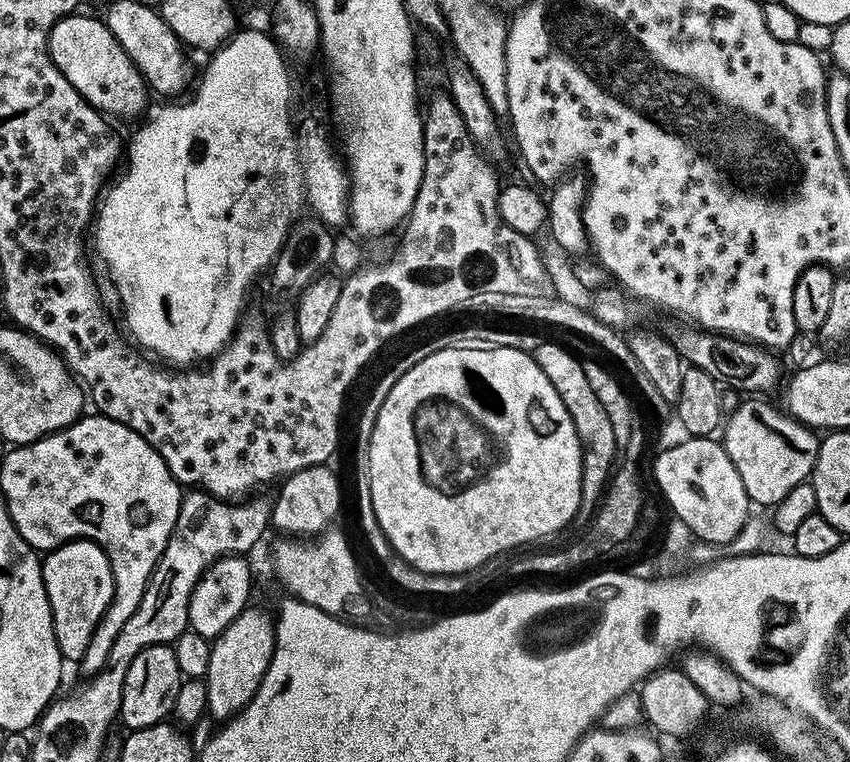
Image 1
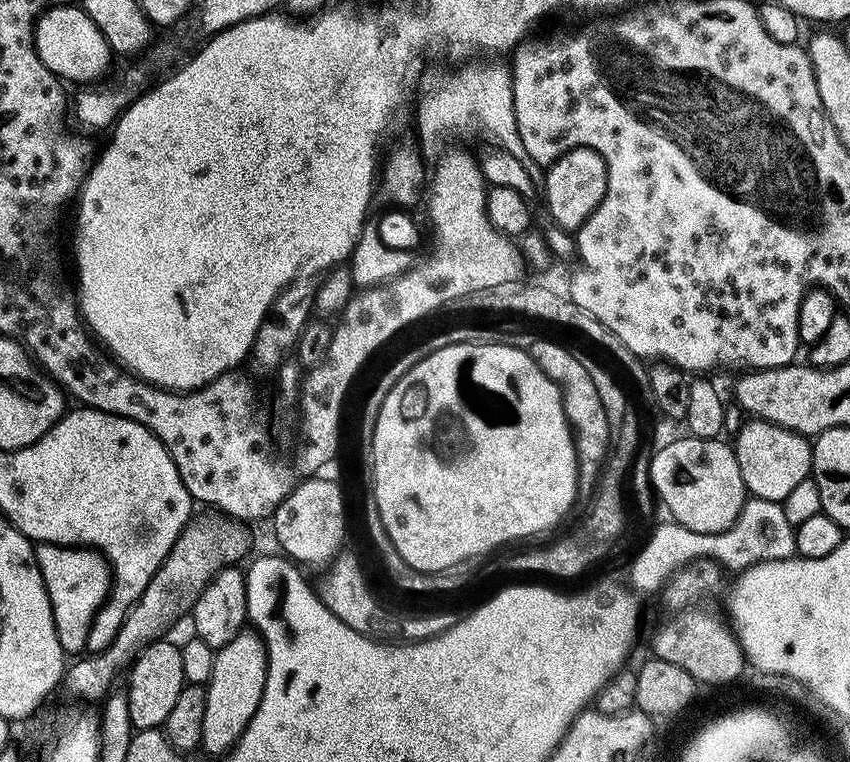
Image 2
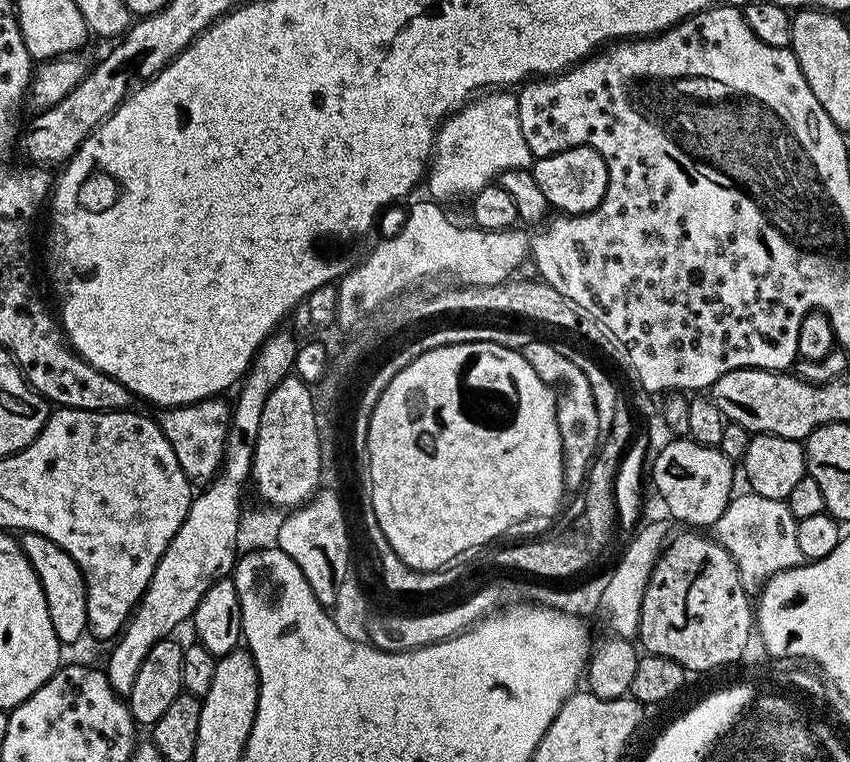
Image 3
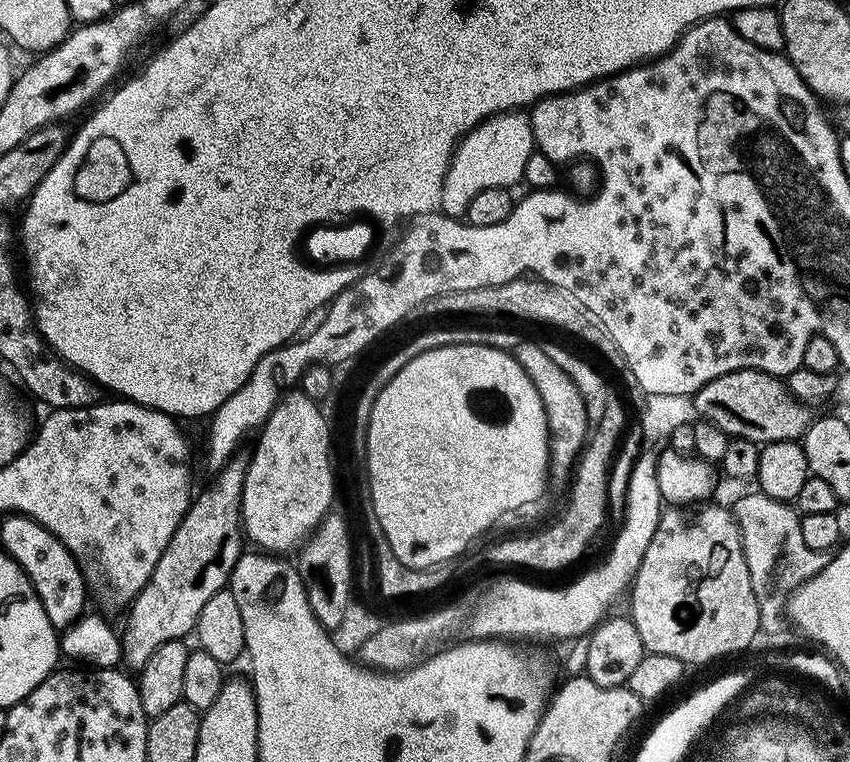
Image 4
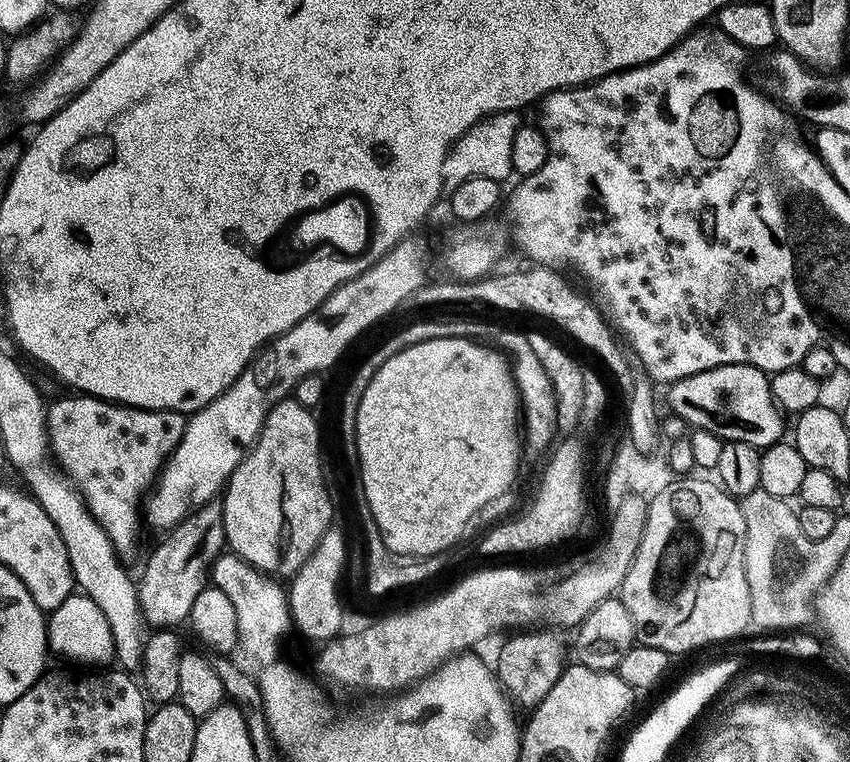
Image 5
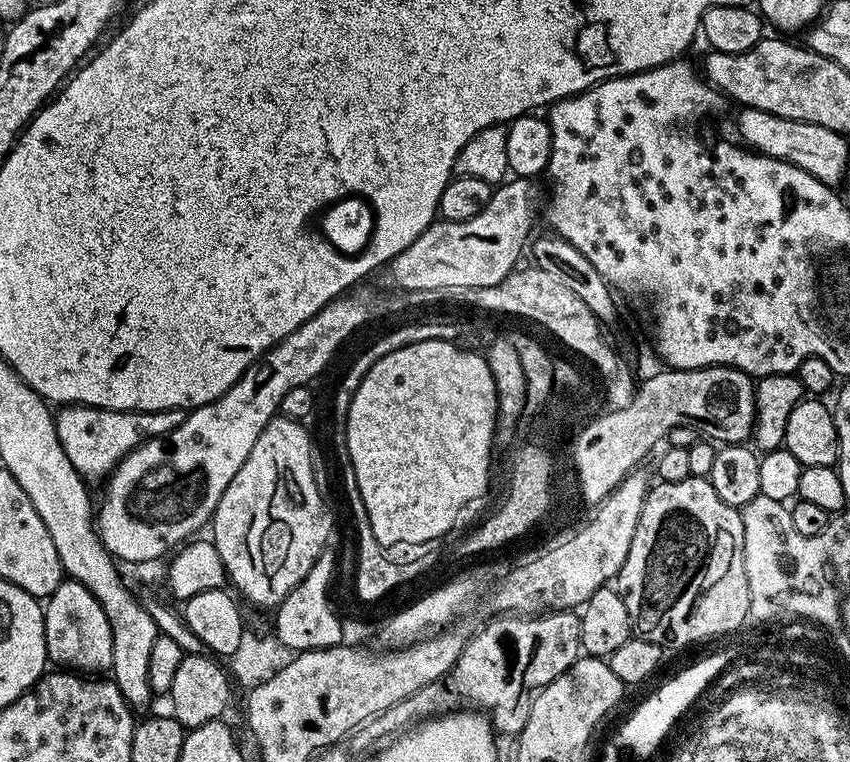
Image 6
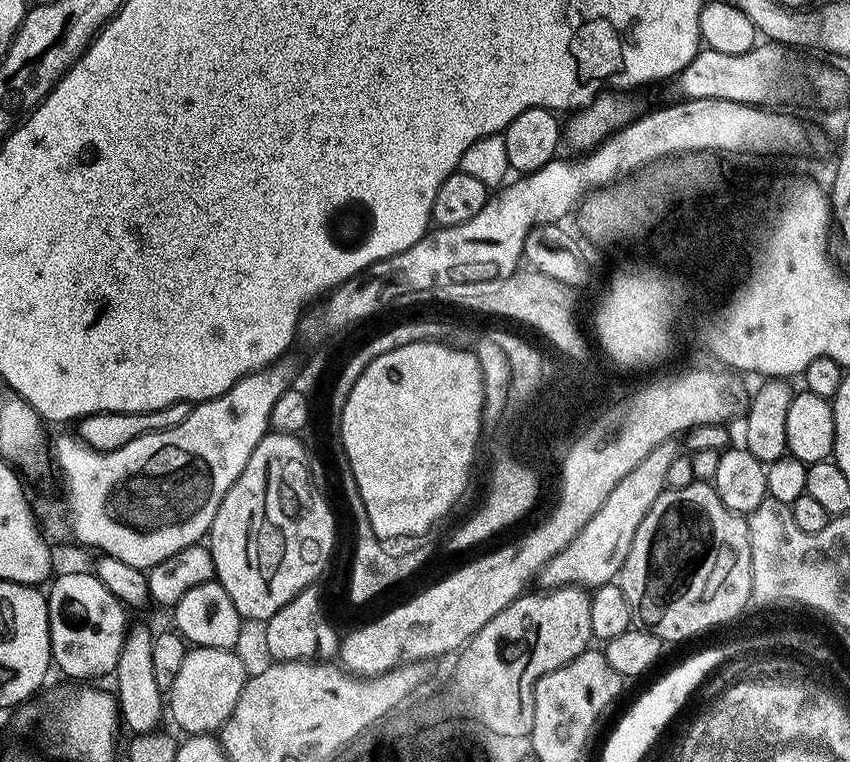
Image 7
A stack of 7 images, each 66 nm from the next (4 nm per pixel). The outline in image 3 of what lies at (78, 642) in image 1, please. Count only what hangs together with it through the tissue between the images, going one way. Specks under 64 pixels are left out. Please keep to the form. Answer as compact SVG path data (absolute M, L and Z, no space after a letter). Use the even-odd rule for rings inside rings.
M37 532L23 533L22 547L40 579L46 606L50 610L50 622L54 622L54 634L60 639L61 645L68 646L78 643L82 638L85 639L88 630L86 618L88 588L84 585L84 575L74 562L74 558L70 558L66 550L50 542L50 538Z

